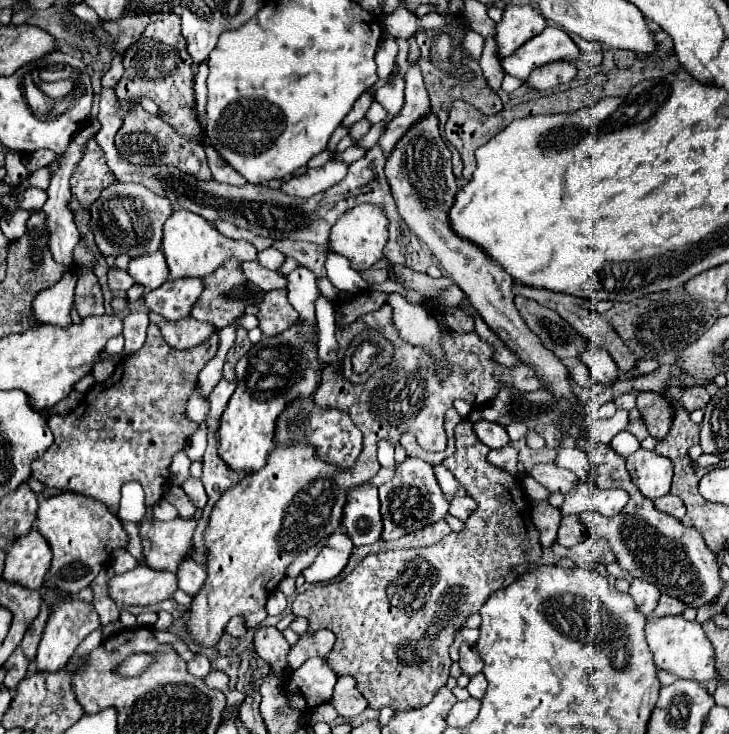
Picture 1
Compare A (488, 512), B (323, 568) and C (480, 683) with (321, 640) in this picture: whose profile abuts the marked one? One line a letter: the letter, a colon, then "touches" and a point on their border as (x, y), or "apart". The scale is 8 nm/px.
A: touches (333, 635)
B: apart
C: apart

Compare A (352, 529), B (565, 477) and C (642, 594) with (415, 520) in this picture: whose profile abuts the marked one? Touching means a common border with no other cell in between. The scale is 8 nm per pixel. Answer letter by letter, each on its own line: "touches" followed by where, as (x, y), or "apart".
A: touches (380, 513)
B: apart
C: apart

